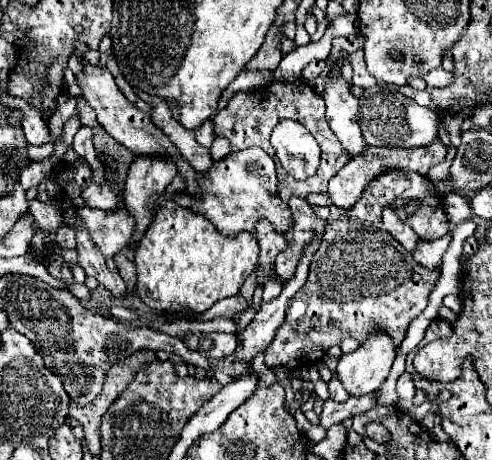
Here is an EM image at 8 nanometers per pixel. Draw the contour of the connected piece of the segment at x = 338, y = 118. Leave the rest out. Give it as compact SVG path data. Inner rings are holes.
M327 75L323 99L327 105L327 121L331 131L337 135L345 151L355 157L365 151L363 135L355 121L357 117L357 97L351 93L351 83L345 77Z

